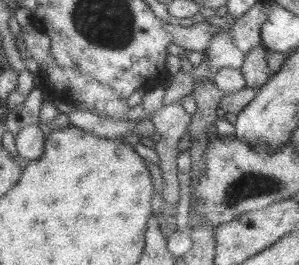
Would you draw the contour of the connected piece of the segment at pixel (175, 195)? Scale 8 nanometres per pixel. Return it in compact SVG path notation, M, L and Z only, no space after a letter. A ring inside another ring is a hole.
M183 98L163 106L151 117L157 131L156 142L152 147L159 155L164 187L161 198L165 204L176 204L179 201L178 145L181 144L192 118L185 113L182 100Z

